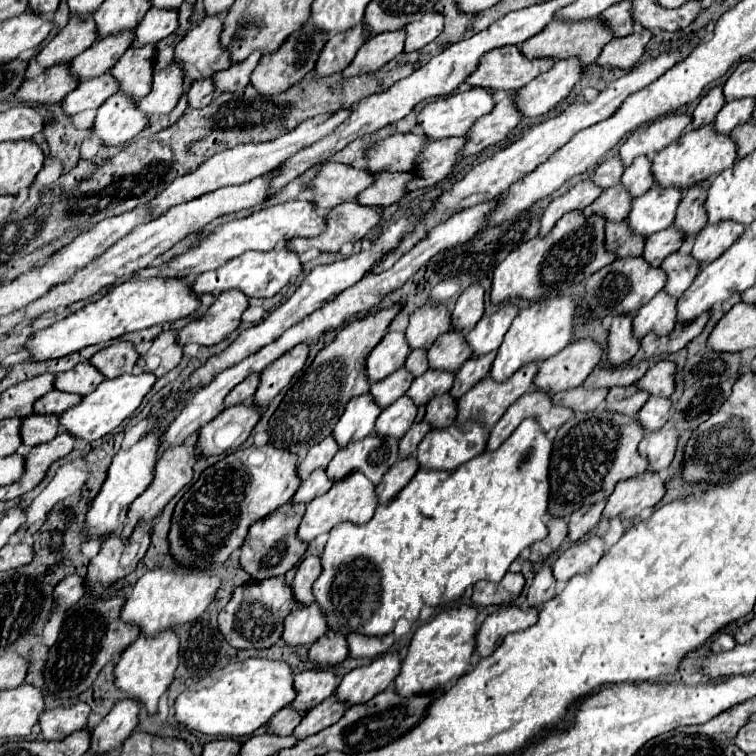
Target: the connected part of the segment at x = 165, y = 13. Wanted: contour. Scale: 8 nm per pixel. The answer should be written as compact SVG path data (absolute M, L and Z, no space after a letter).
M151 8L143 16L139 26L135 28L137 38L135 38L133 46L153 44L153 42L159 42L159 40L167 38L171 32L175 32L177 26L179 26L177 12L179 10L155 10L155 8Z

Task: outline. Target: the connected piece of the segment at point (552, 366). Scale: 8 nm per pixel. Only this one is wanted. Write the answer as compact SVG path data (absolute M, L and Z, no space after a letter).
M591 338L571 342L567 350L561 350L559 354L555 354L555 358L547 358L547 362L541 362L535 376L535 386L545 390L547 394L577 388L599 364L601 354L603 348Z

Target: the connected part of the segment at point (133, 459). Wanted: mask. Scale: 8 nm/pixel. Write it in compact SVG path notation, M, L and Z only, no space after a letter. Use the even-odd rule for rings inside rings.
M151 430L143 438L139 438L133 446L121 448L115 454L115 458L109 466L107 480L105 480L101 492L97 494L97 498L93 500L89 512L87 512L87 522L85 522L87 536L103 538L105 534L121 530L125 526L125 518L127 518L127 510L129 510L131 502L141 492L145 492L147 486L153 482L153 470L155 470L155 464L157 464L161 438L163 438L163 430Z

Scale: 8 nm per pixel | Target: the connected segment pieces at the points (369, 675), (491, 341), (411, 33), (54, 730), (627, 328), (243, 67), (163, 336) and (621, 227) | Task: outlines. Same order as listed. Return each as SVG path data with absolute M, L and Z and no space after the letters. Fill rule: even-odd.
M389 650L381 656L377 656L371 664L359 666L351 670L349 674L343 676L335 698L341 702L347 702L349 706L353 704L363 704L389 688L397 674L401 670L401 656L397 650Z
M511 300L503 302L497 312L483 316L477 326L465 334L469 346L473 348L473 356L495 352L501 346L501 340L507 334L515 314L519 314L519 306L515 300Z
M431 12L431 14L425 14L419 22L411 22L407 26L405 52L421 50L433 38L437 38L439 32L443 32L443 14L441 12Z
M77 702L73 706L59 706L53 710L43 710L39 718L41 734L45 740L63 740L75 730L83 730L87 726L87 716L91 708L85 702Z
M631 314L613 318L613 324L609 330L609 340L607 340L611 366L627 364L639 352L639 338L633 336L631 322L633 322Z
M259 50L257 52L251 52L243 62L237 62L231 68L221 70L219 74L215 74L213 78L215 78L217 90L219 92L237 92L237 90L243 90L249 84L251 72L257 66L259 58L261 58Z
M169 330L169 332L161 332L155 336L155 340L151 342L151 348L139 356L137 366L143 372L151 372L157 378L165 376L169 370L173 370L181 356L183 356L183 348L175 342L177 332Z
M627 220L623 222L607 222L605 228L605 242L607 250L615 252L619 258L625 256L641 256L645 238L639 238L639 234L631 234L631 228L627 226Z

